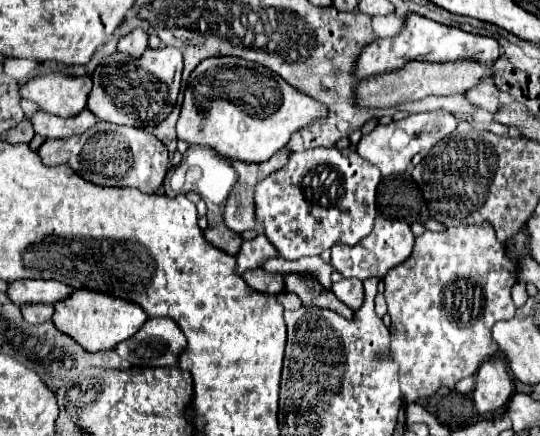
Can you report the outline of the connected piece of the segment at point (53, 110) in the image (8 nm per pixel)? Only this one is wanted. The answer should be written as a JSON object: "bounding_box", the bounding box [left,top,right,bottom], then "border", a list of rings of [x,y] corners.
{"bounding_box":[20,72,91,118],"border":[[[50,72],[30,78],[20,88],[20,96],[36,102],[44,112],[68,118],[86,108],[86,98],[91,89],[90,75],[70,76],[62,72]]]}

